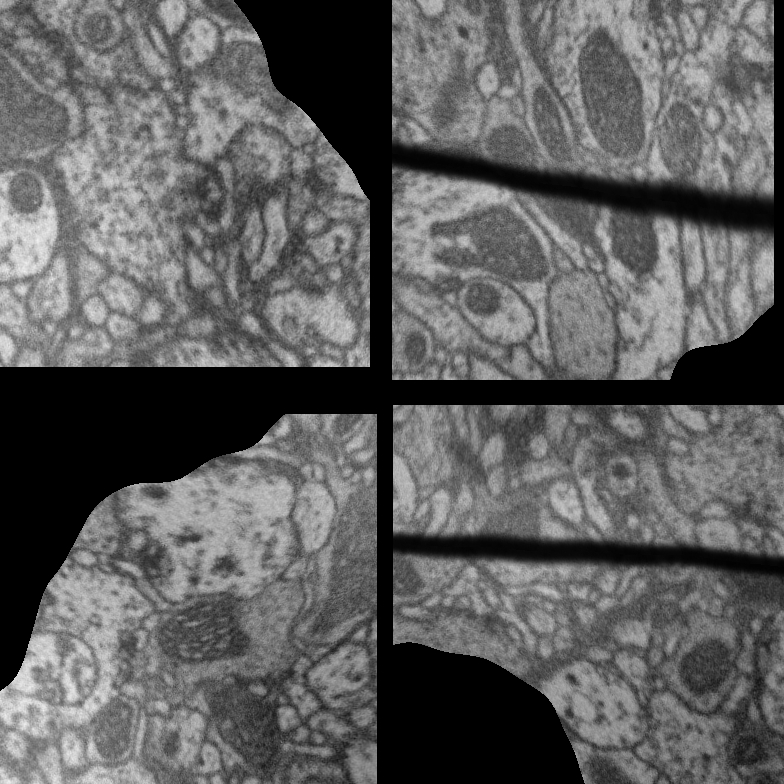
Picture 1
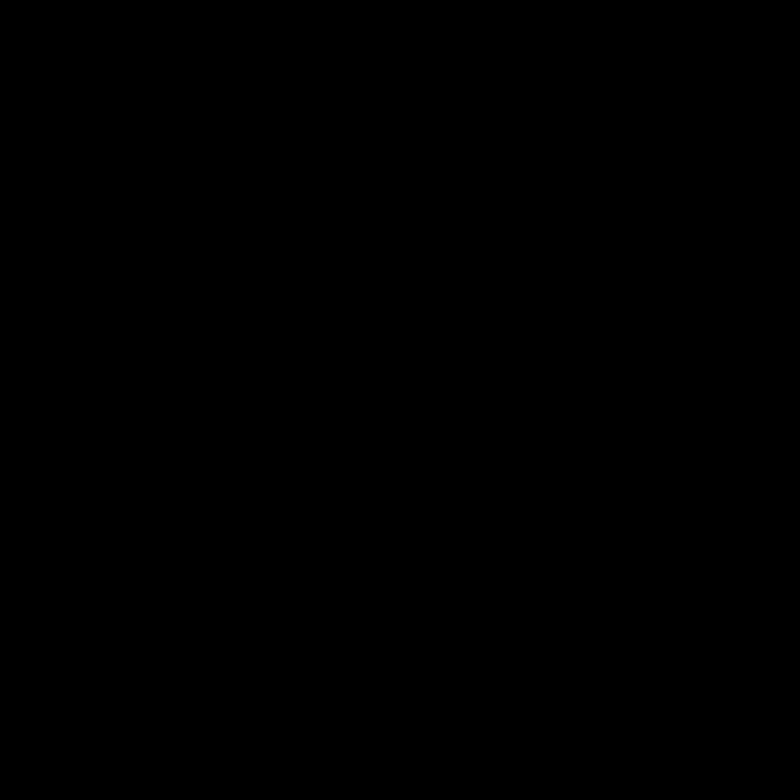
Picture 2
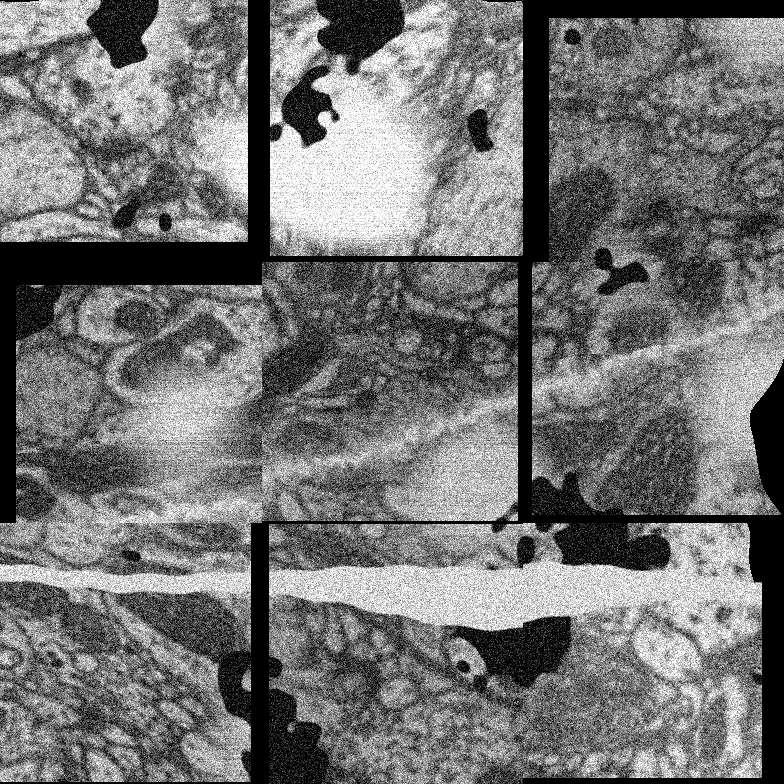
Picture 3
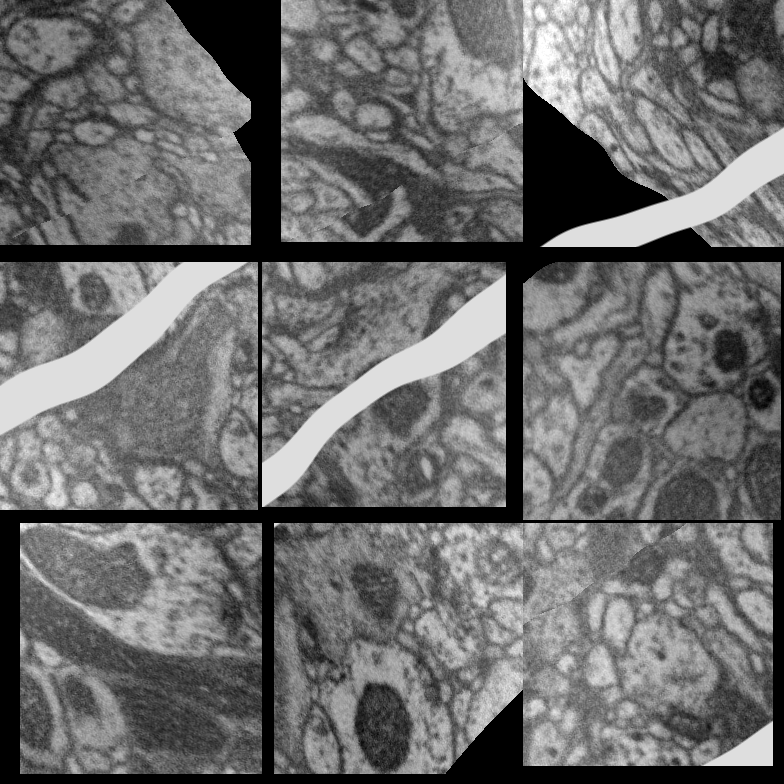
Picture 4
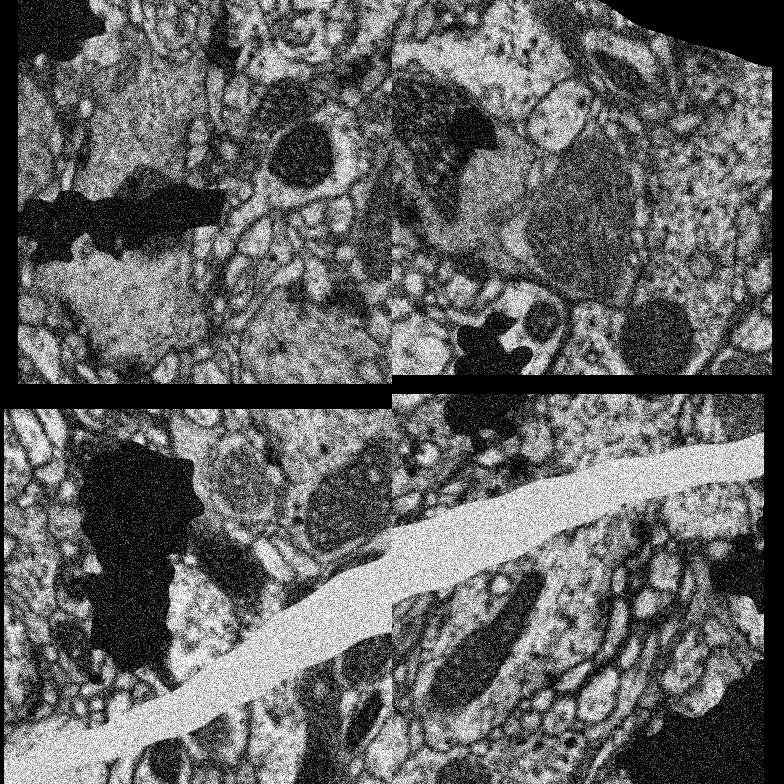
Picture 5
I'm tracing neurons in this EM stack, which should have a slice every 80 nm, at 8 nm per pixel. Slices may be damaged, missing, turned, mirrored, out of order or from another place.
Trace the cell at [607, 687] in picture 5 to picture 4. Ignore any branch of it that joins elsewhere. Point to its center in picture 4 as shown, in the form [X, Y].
[371, 115]

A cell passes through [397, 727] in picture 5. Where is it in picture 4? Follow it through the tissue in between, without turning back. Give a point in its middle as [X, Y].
[709, 427]

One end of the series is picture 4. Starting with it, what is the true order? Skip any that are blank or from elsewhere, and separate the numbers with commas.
4, 1, 3, 5

